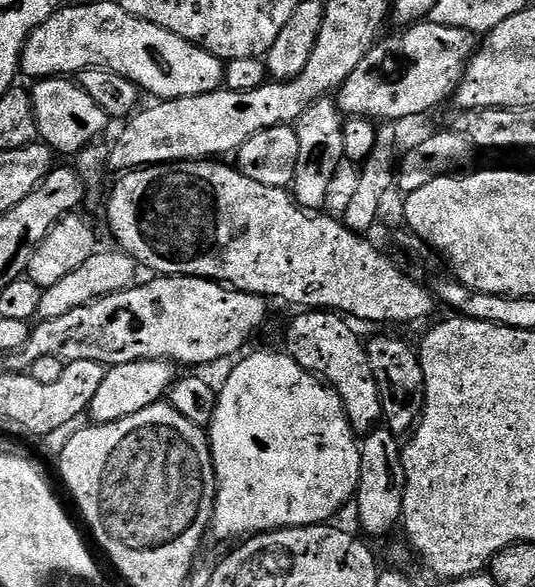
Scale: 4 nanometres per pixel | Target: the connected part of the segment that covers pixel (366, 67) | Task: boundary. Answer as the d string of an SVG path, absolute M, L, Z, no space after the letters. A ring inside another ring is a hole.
M426 19L412 23L392 37L376 41L357 63L357 71L337 90L340 113L348 118L366 117L379 123L402 123L406 117L419 117L450 98L473 52L472 34L441 27Z

